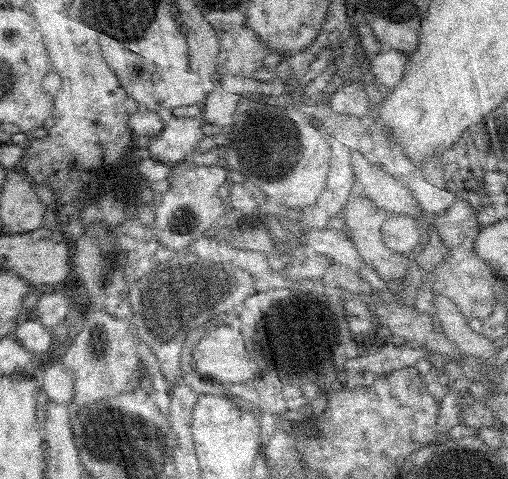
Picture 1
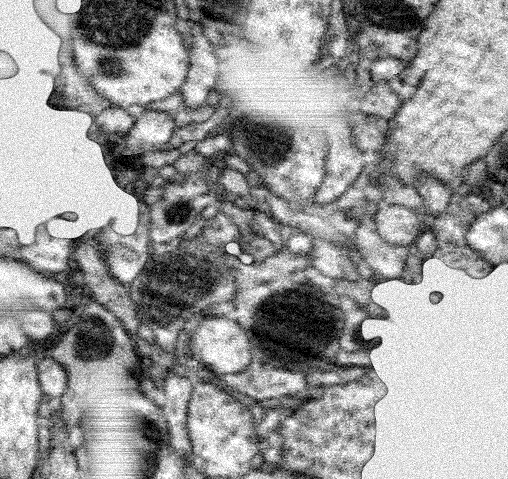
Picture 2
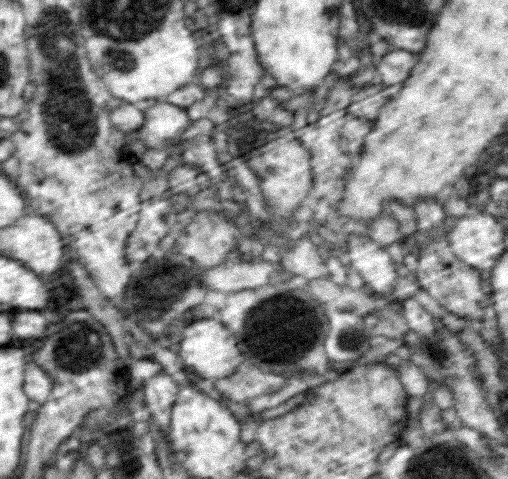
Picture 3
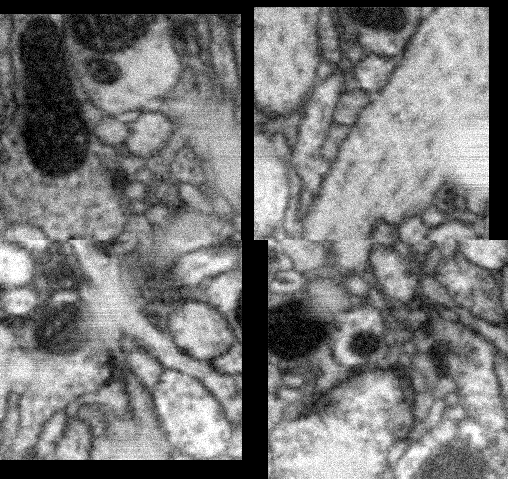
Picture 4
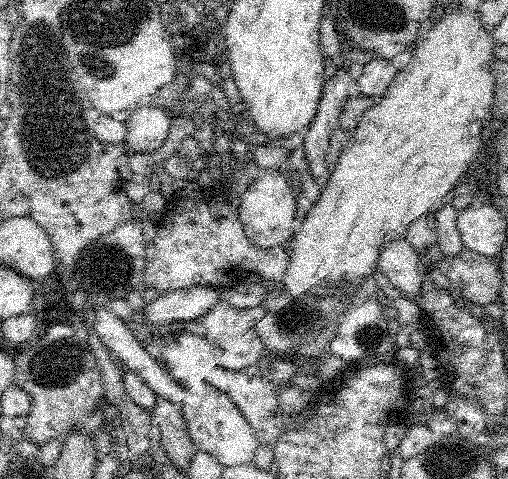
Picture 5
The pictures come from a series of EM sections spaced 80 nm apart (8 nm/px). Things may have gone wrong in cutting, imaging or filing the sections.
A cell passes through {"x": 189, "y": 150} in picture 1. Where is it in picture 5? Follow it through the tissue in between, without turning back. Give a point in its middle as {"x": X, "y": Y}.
{"x": 147, "y": 129}

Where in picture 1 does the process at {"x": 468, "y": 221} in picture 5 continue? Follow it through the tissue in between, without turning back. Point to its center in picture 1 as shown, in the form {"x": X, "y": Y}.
{"x": 507, "y": 246}

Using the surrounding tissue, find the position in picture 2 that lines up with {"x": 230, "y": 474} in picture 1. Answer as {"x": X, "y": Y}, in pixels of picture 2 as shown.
{"x": 228, "y": 465}

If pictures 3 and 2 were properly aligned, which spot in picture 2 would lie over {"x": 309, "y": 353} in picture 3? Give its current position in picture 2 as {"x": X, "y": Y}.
{"x": 322, "y": 350}

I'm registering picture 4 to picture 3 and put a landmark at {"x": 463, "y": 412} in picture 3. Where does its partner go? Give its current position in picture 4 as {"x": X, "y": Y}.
{"x": 476, "y": 412}

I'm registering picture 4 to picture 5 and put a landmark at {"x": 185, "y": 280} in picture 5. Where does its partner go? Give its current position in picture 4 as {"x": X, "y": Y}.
{"x": 188, "y": 248}

